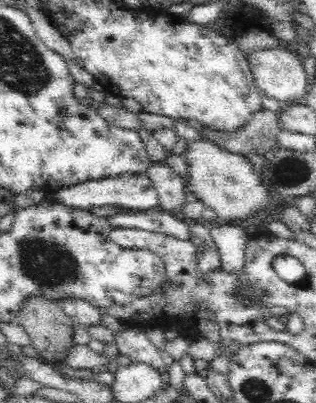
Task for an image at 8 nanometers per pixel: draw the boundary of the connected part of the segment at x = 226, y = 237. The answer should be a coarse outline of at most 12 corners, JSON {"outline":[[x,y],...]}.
{"outline":[[242,223],[208,226],[222,267],[243,268],[247,236]]}

